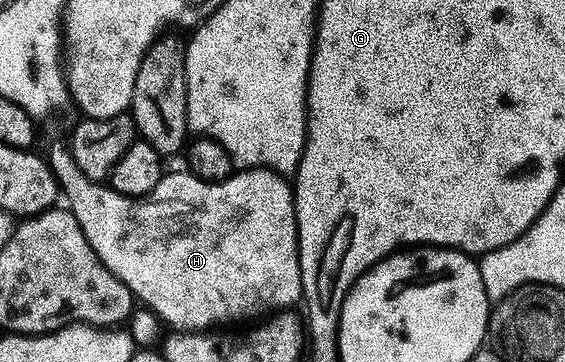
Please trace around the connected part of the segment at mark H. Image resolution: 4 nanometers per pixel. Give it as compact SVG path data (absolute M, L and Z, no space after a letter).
M63 143L53 144L47 153L49 169L57 175L57 183L61 185L64 199L69 199L68 211L72 212L74 218L79 222L87 242L91 242L91 250L119 278L133 291L134 297L141 300L146 309L149 309L160 317L170 329L177 332L204 332L216 329L216 324L233 324L236 320L253 320L268 317L270 314L280 313L282 310L292 309L292 304L300 305L303 300L303 274L301 273L301 255L299 254L299 238L297 237L297 197L295 188L286 177L277 172L269 172L265 168L251 168L238 171L236 174L224 180L221 184L208 184L199 178L195 178L187 170L162 175L159 186L146 196L124 196L116 192L111 186L97 183L87 178L83 170L73 160L70 149Z

